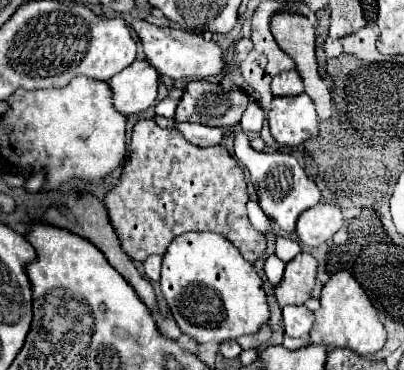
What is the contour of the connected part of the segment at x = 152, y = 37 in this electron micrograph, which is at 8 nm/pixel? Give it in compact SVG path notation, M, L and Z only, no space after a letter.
M135 20L133 30L137 32L137 36L143 42L143 50L145 50L149 64L155 66L155 70L163 76L169 76L173 80L179 80L179 78L207 80L207 78L223 74L227 68L227 64L223 62L223 50L215 42L205 40L201 34L193 34L193 32L173 28L173 26L161 28L161 26L153 26L145 20Z

